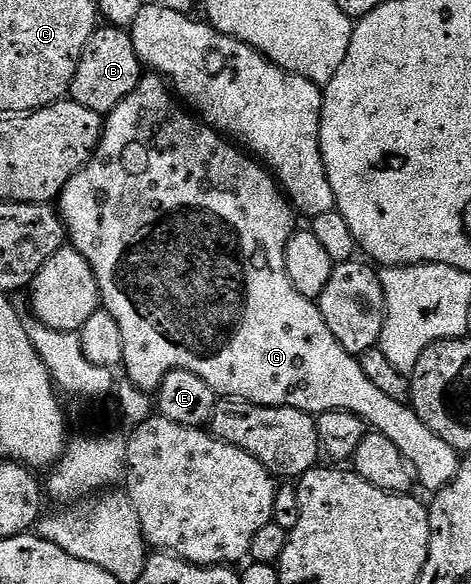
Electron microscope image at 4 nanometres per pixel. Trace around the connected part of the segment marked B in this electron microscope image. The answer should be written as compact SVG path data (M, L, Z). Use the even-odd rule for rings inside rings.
M102 24L94 31L80 56L69 97L76 104L105 116L111 114L137 88L143 76L144 67L136 56L136 48L132 48L129 33L117 26Z

